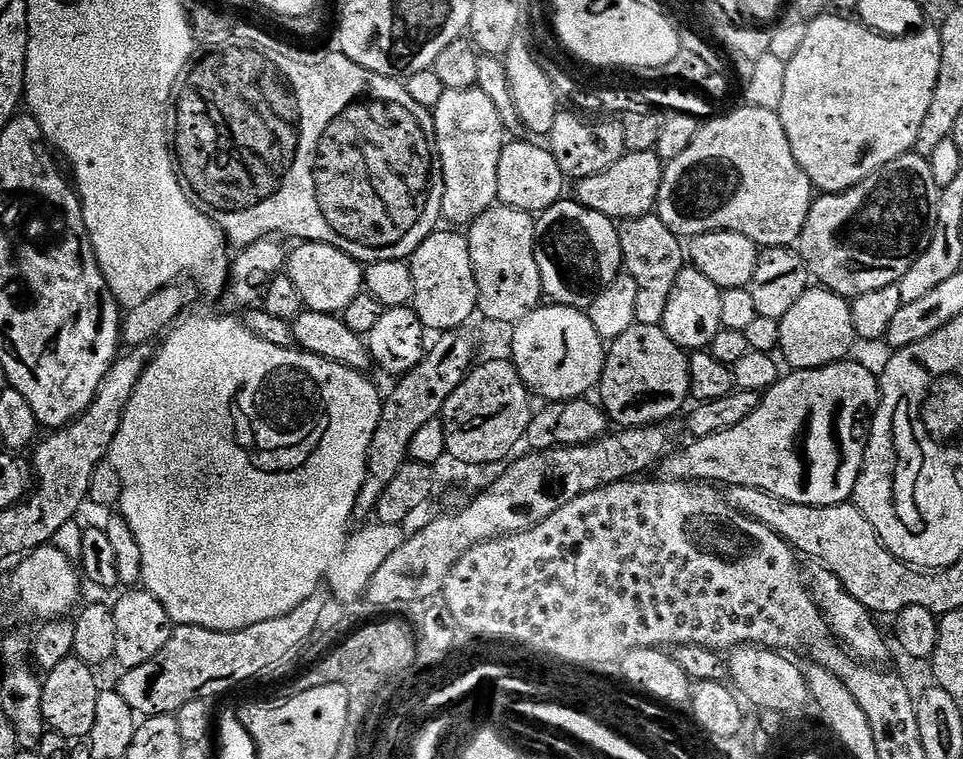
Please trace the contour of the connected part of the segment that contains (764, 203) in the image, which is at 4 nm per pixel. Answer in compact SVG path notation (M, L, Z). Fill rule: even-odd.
M740 106L737 112L732 112L729 116L720 116L717 120L710 121L709 124L705 123L698 130L694 142L690 142L690 150L685 150L684 153L678 154L678 158L669 160L664 164L664 173L662 174L654 212L655 215L662 218L662 222L666 222L666 226L670 226L670 230L675 236L681 238L691 238L707 232L737 232L738 234L746 234L746 238L759 244L761 249L787 248L799 241L802 230L806 226L806 218L812 209L813 199L812 180L804 173L802 166L798 166L798 162L794 158L794 150L790 150L790 142L786 138L786 130L782 126L779 115L770 110Z

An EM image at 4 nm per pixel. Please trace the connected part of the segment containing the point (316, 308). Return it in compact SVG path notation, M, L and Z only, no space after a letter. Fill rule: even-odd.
M300 242L295 247L286 256L286 275L294 282L294 286L298 286L298 294L302 294L307 311L342 314L354 298L365 291L365 265L350 258L350 254L338 250L338 246L322 242Z

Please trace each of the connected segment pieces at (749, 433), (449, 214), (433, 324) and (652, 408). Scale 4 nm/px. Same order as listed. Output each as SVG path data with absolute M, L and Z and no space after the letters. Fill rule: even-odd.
M849 358L825 368L792 370L781 375L776 385L761 395L758 410L754 410L746 422L738 422L738 426L730 426L730 430L722 430L718 434L693 439L688 442L692 444L685 446L684 452L669 452L658 465L659 479L754 486L758 490L766 490L766 494L774 494L786 502L802 506L849 503L864 465L870 421L880 404L877 373L872 373L866 365L855 364L854 361Z
M480 88L448 90L432 110L437 157L443 170L441 215L454 226L467 226L497 201L497 166L506 143L506 133L494 102Z
M437 230L430 233L410 258L414 274L414 294L410 307L418 314L425 329L432 334L463 329L463 324L471 316L477 315L478 286L474 278L468 237L463 231L450 231L454 232Z
M633 324L626 334L611 341L604 357L604 369L598 385L599 403L609 421L621 429L663 425L684 403L689 403L689 353L671 340L663 327Z

